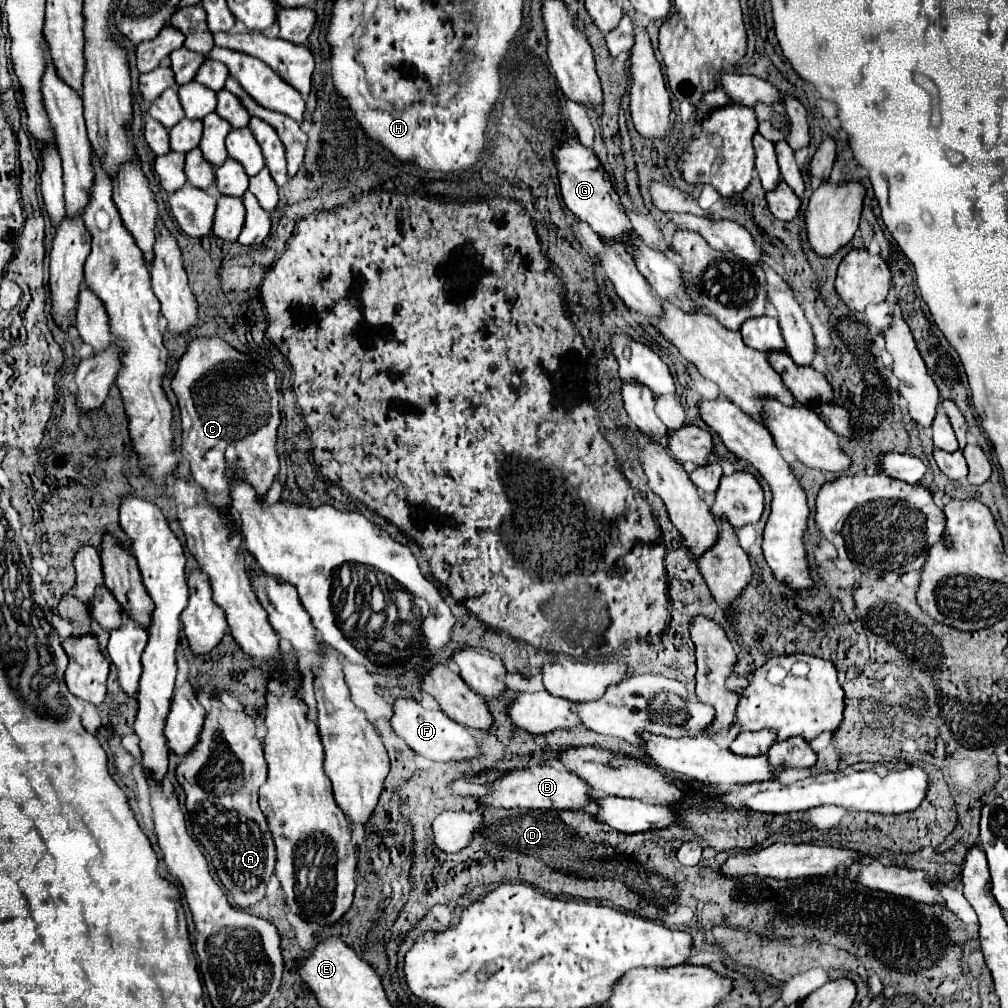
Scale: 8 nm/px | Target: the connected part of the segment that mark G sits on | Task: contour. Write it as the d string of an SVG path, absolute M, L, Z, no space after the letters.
M577 135L569 137L561 145L553 147L553 161L557 165L559 173L559 187L561 187L561 197L565 205L589 227L599 235L607 239L625 239L625 233L631 231L631 223L625 217L625 209L619 203L617 193L613 191L613 185L609 181L607 171L601 167L599 157L595 151L579 141Z

